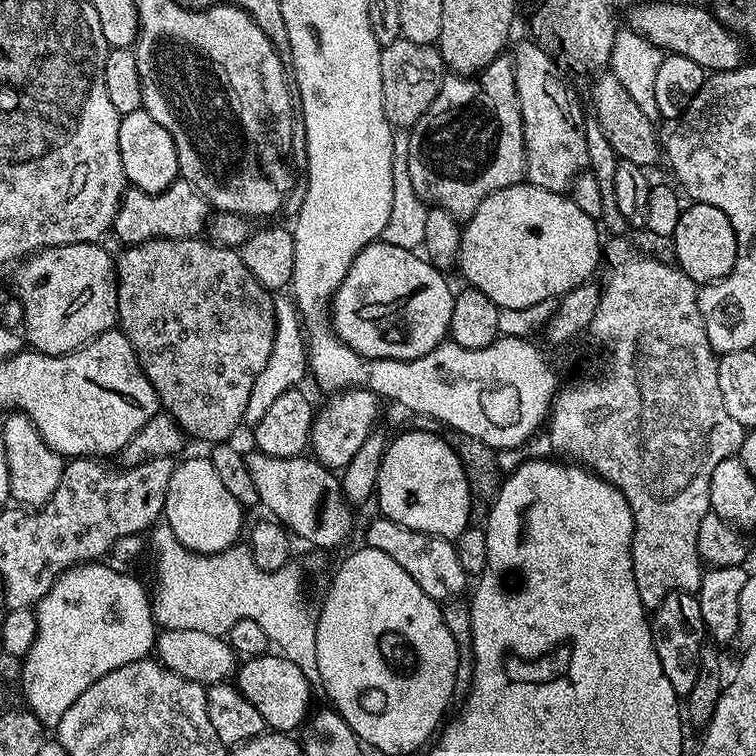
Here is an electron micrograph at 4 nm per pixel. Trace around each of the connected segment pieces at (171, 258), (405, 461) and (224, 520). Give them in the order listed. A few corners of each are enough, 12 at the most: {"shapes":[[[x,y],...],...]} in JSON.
{"shapes":[[[235,248],[115,257],[119,331],[185,437],[232,438],[276,301]],[[443,435],[387,441],[379,515],[455,541],[474,494]],[[207,455],[170,474],[163,523],[192,552],[237,543],[245,509]]]}

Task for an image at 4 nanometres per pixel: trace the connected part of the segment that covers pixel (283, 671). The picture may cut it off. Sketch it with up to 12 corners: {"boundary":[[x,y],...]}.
{"boundary":[[245,659],[234,683],[271,731],[309,719],[313,685],[294,662]]}

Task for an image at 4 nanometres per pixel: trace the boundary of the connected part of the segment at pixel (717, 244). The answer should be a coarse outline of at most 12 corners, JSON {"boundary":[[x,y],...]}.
{"boundary":[[689,203],[670,237],[698,286],[734,270],[736,239],[718,206]]}

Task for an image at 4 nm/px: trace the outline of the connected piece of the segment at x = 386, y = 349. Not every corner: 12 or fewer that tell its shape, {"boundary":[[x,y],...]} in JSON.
{"boundary":[[413,249],[355,256],[330,305],[365,360],[416,362],[455,291]]}

